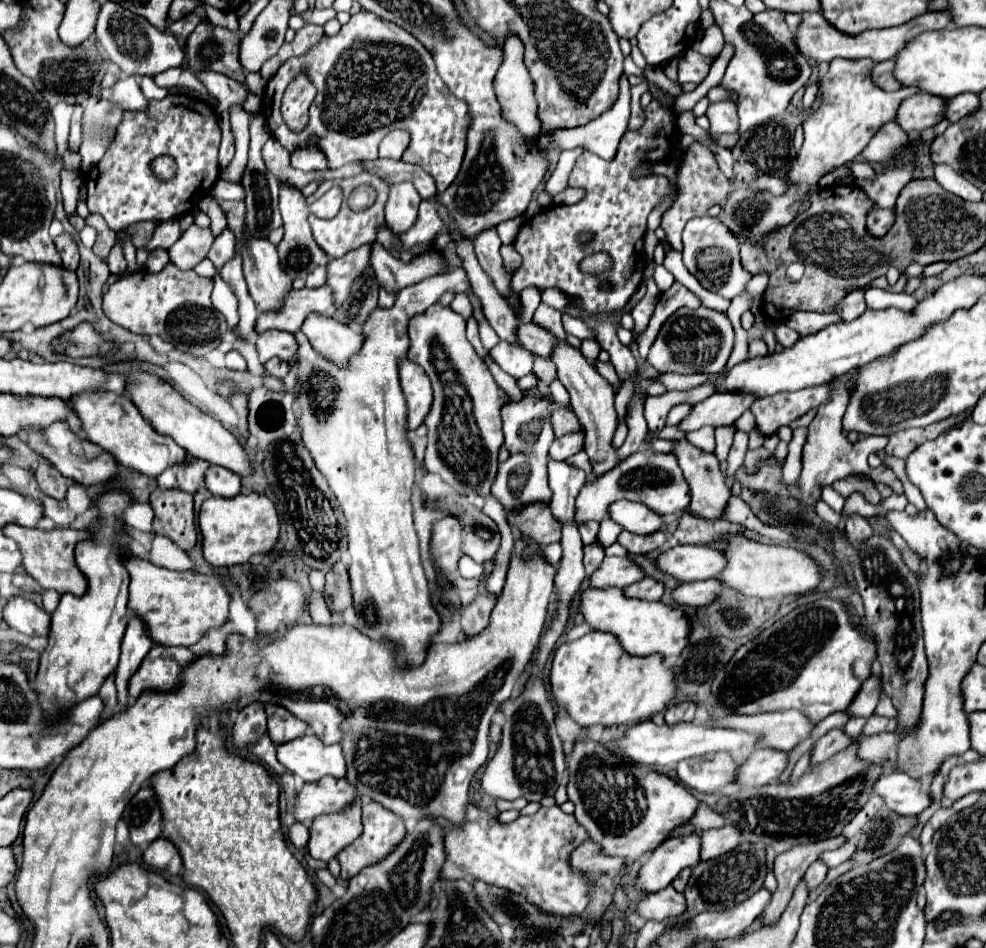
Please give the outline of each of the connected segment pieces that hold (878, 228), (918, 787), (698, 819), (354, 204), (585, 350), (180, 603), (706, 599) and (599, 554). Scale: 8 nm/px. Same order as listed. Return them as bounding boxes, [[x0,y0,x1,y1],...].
[[867,210,895,238],[875,772,931,816],[671,802,723,836],[349,186,375,210],[581,340,601,360],[123,552,229,646],[673,578,723,606],[583,544,605,576]]

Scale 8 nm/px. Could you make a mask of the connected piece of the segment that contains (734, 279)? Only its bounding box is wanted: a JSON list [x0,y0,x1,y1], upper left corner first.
[683,216,751,300]

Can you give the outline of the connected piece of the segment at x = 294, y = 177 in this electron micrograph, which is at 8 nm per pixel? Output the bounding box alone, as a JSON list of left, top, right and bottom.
[261,138,343,188]

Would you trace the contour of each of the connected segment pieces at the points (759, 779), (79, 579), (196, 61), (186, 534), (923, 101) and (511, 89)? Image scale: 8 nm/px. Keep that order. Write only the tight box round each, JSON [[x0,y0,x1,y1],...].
[[737,748,789,786],[3,524,91,596],[185,22,245,82],[151,488,197,552],[897,92,945,132],[495,36,539,138]]

